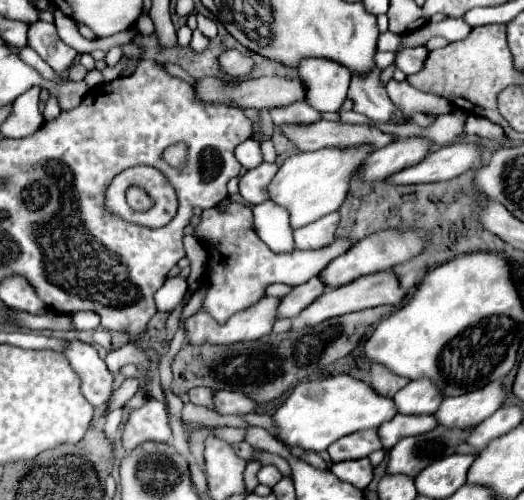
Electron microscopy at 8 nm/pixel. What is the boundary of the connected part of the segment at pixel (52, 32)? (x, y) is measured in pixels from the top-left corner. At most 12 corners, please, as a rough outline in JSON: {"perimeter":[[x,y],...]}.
{"perimeter":[[50,22],[28,30],[28,46],[54,72],[66,70],[76,50],[64,44]]}

